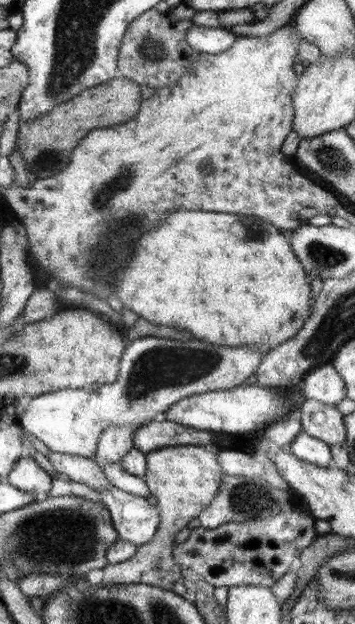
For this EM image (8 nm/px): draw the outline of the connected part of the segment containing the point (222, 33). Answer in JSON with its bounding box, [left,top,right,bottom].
[186,25,238,54]

